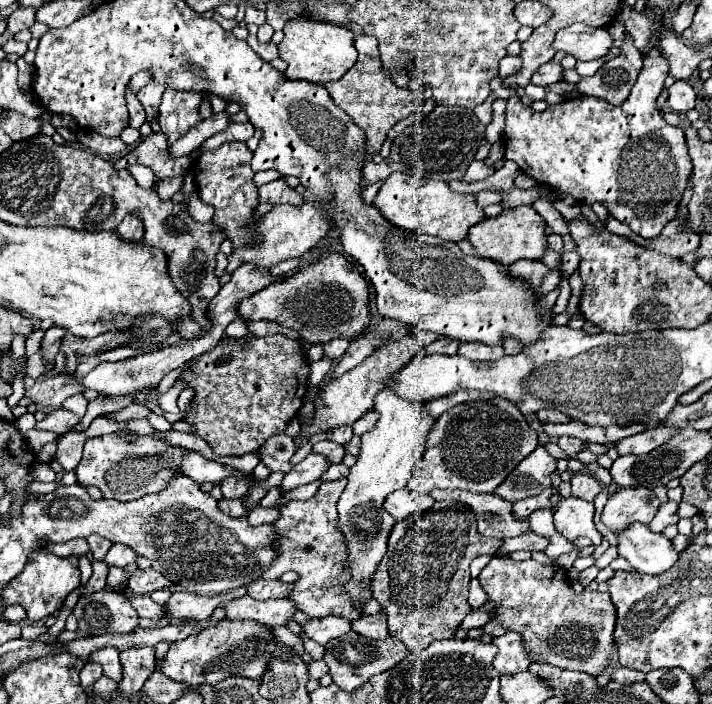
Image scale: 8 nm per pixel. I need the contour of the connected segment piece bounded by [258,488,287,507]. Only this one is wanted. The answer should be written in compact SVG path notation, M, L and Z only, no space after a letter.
M277 488L271 489L258 503L259 506L273 507L285 505L287 502L281 502L282 492Z

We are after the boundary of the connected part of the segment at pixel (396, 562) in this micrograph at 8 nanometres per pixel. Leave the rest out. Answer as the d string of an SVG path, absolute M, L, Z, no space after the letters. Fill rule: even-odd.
M438 501L428 511L410 515L394 523L388 537L388 551L372 577L372 597L378 599L382 609L388 615L388 631L392 637L398 637L406 643L410 651L422 651L436 639L454 639L456 629L462 625L464 617L472 611L468 603L468 585L470 585L470 563L480 553L494 555L500 547L500 539L488 539L476 531L476 517L470 507L456 501Z

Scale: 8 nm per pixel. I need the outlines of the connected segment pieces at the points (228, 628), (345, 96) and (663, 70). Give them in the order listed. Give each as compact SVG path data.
M224 619L214 627L204 629L200 635L186 637L170 645L164 659L160 659L160 671L178 683L200 685L200 683L220 683L226 677L242 675L242 677L262 677L266 669L268 657L276 647L276 639L266 625L254 621L230 621Z
M358 35L356 37L356 49L358 49L358 61L356 65L338 81L326 83L326 89L334 101L338 101L338 107L346 111L352 121L366 133L366 153L376 155L380 152L382 143L386 141L388 131L404 117L412 115L418 107L420 101L410 89L400 89L382 69L380 63L380 53L378 53L378 43L370 35Z
M654 37L654 39L650 39L650 51L648 51L648 55L644 57L644 67L642 67L642 71L640 71L640 75L638 75L636 85L632 87L630 97L628 97L622 105L618 105L618 107L612 107L610 103L606 103L606 101L602 101L602 99L596 99L596 97L576 97L576 99L564 101L564 103L560 103L560 105L550 105L550 107L548 107L546 111L542 111L542 113L534 113L530 107L522 105L522 101L520 101L518 95L510 95L510 97L506 99L506 113L504 113L504 117L506 117L506 127L504 127L504 159L514 161L526 175L530 175L532 179L536 179L538 183L556 187L556 189L560 189L560 191L572 195L572 197L574 197L578 203L582 203L582 205L594 205L596 201L600 201L600 203L608 209L608 213L610 213L612 217L616 217L618 221L626 223L626 225L628 225L634 233L638 233L640 237L644 237L644 239L658 237L660 231L664 229L664 225L676 217L678 203L680 203L680 199L682 199L682 193L684 193L684 189L686 189L686 185L688 185L688 179L690 179L690 173L692 173L692 161L690 161L690 155L688 155L688 151L686 151L686 141L684 141L682 129L668 125L668 123L664 121L664 117L662 117L658 105L656 105L656 99L658 99L658 95L662 93L662 89L664 89L664 79L666 79L666 77L668 77L668 61L660 55L660 51L658 51L658 47L656 47L656 37Z

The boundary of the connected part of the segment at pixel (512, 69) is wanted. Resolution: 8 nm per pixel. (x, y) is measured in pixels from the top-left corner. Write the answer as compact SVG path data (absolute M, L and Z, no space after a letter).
M506 55L506 57L500 61L500 77L502 77L502 79L506 79L506 77L510 77L510 75L516 75L520 69L522 69L522 59L520 59L520 57Z

